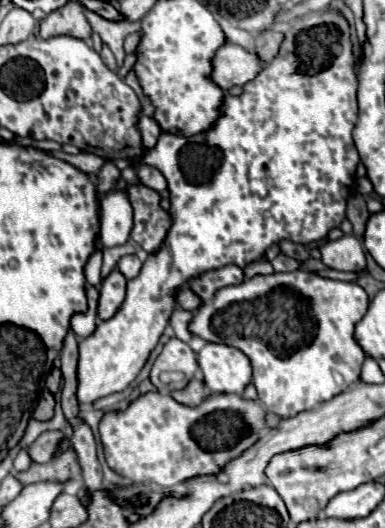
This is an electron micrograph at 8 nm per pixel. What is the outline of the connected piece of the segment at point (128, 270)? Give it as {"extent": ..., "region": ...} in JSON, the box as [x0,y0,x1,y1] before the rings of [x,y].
{"extent":[117,254,141,280],"region":[[[133,254],[133,256],[123,256],[123,258],[119,260],[117,268],[119,268],[119,272],[123,272],[123,276],[125,276],[127,280],[131,280],[131,278],[135,278],[135,276],[139,274],[139,270],[141,270],[141,260],[139,260],[135,254]]]}

